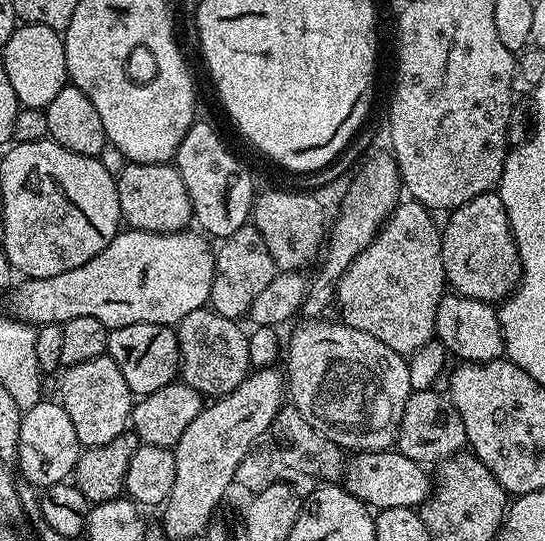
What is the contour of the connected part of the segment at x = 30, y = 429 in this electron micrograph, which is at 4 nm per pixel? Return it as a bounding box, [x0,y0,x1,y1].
[17,401,81,489]

